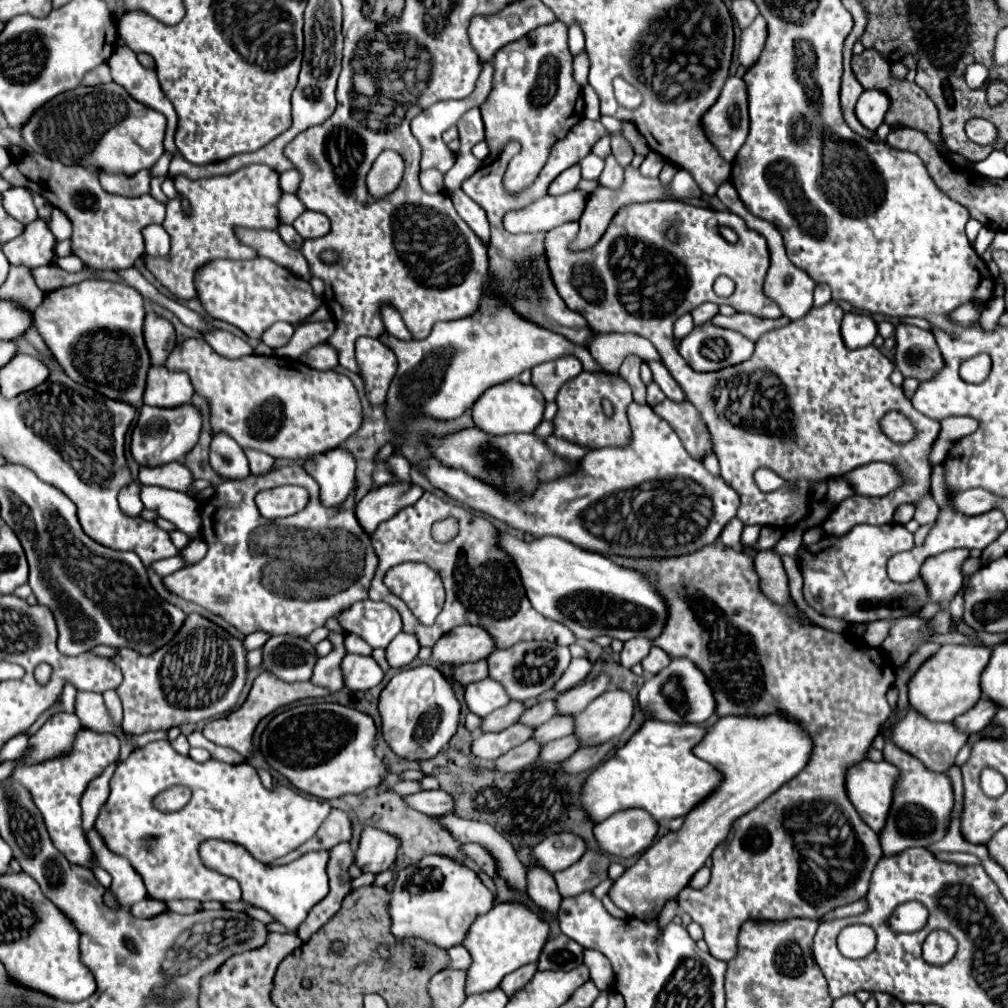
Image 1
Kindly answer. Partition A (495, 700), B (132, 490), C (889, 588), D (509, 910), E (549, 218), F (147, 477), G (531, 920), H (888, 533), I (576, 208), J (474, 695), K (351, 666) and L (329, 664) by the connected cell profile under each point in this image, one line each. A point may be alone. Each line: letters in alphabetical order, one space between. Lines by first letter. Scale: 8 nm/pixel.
A J
B
C H
D G
E I
F
K
L

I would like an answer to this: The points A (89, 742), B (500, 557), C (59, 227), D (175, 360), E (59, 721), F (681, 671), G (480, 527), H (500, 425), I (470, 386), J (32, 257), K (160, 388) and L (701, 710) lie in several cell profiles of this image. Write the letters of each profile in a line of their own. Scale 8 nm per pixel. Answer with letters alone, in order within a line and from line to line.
A
B G
C
D
E
F L
H
I
J
K

